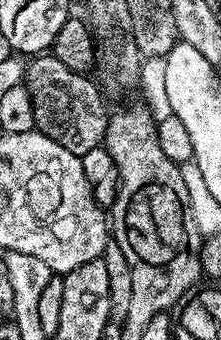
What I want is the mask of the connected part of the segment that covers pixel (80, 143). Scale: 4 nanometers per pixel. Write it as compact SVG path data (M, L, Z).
M44 53L34 56L27 63L23 82L29 89L33 101L36 130L79 158L102 146L106 140L110 119L100 86L97 83L95 85L90 79L90 76L66 68L53 53Z

